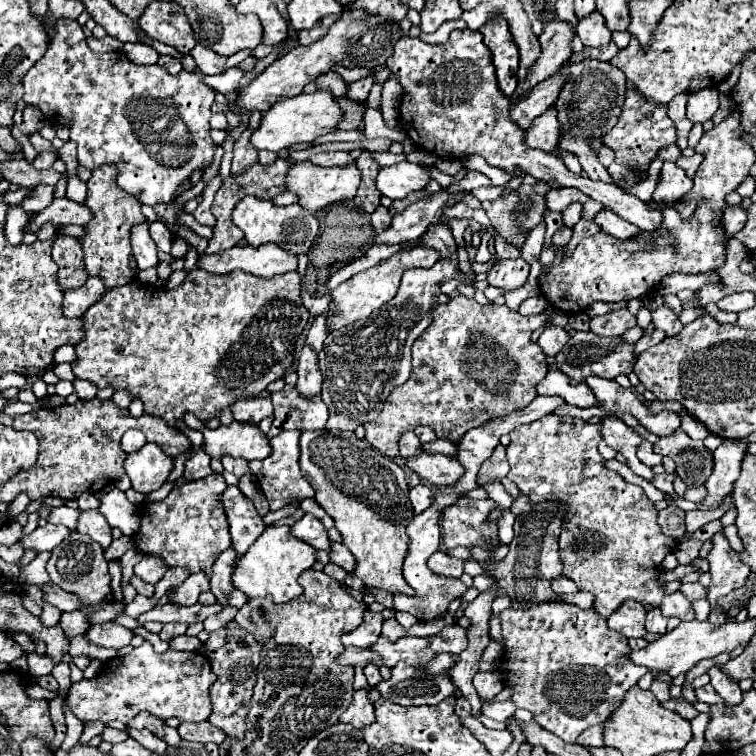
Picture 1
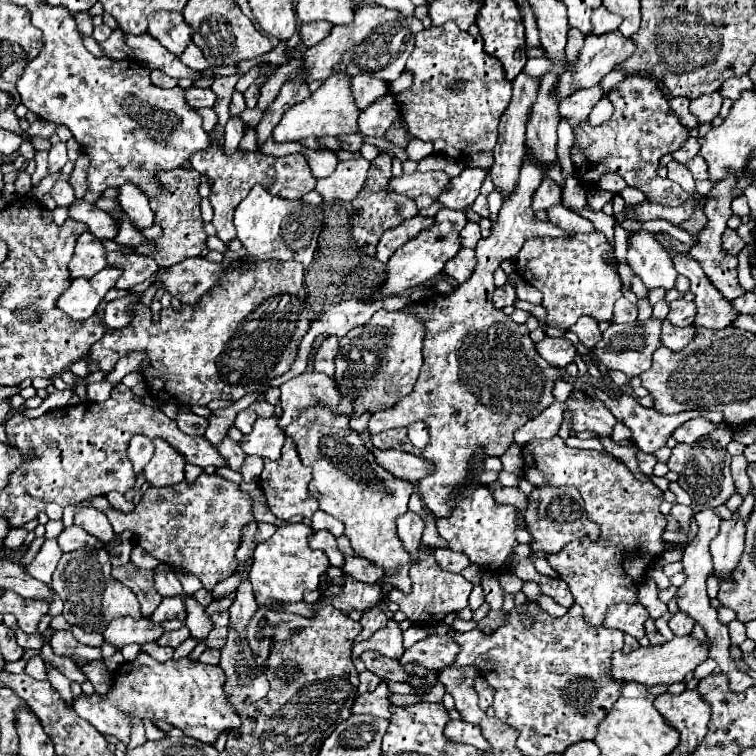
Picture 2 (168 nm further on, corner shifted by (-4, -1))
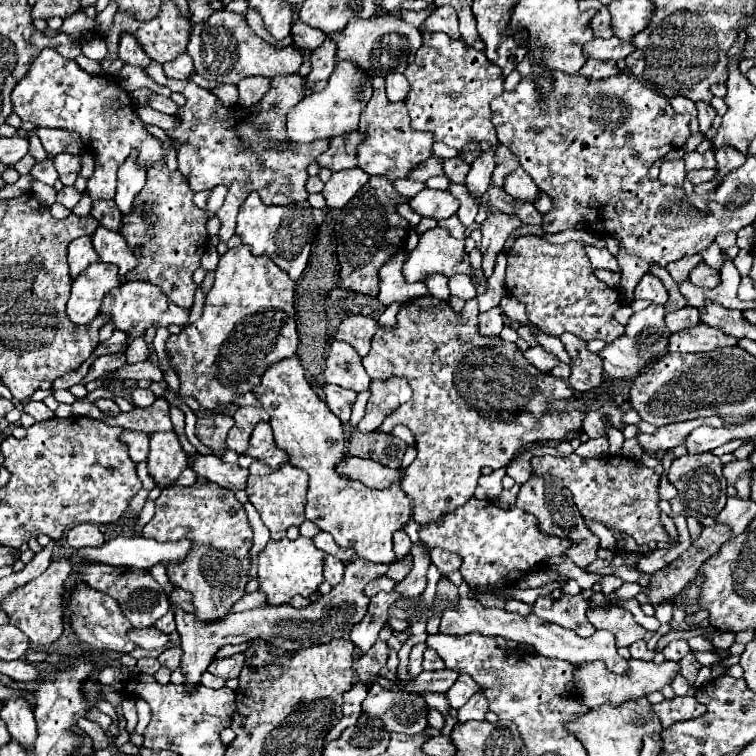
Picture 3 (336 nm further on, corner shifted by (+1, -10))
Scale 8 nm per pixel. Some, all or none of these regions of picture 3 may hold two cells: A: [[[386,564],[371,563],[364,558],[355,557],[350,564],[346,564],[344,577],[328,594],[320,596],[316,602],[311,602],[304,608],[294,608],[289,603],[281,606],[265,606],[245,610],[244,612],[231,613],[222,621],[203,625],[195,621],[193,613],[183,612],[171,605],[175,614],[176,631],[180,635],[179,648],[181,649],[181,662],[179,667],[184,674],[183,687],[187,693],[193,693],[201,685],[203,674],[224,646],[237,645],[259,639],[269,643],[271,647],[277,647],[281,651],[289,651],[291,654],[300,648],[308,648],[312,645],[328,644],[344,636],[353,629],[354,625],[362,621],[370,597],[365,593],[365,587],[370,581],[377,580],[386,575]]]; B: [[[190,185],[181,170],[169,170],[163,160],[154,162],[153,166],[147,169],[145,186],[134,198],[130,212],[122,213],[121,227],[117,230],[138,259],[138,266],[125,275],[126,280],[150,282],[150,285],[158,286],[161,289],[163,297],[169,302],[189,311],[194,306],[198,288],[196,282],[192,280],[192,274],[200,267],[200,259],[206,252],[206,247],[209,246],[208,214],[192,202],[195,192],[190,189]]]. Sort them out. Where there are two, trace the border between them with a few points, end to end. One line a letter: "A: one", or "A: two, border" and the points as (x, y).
A: one
B: one

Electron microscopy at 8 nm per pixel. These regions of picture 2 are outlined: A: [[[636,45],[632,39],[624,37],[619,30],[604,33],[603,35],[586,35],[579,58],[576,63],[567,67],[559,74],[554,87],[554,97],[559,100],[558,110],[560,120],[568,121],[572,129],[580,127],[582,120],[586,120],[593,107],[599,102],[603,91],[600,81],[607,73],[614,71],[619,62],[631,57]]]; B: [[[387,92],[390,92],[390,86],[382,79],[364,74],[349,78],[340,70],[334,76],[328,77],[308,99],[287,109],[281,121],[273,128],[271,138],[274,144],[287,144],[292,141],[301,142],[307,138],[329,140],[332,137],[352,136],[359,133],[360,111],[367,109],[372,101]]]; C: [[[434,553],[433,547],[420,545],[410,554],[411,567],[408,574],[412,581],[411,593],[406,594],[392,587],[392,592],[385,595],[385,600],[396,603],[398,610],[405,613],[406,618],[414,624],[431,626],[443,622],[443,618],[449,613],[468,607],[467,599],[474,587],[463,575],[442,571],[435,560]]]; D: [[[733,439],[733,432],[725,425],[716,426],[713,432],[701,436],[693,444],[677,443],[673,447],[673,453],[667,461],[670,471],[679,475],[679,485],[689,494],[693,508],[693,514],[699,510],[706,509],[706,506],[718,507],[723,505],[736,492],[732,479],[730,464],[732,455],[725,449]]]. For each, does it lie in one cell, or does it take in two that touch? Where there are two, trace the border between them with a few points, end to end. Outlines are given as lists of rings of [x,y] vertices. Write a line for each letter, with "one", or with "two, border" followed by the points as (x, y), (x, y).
A: two, border (599, 84), (582, 88), (559, 100)
B: two, border (350, 78), (349, 86), (354, 104), (360, 110)
C: one
D: one

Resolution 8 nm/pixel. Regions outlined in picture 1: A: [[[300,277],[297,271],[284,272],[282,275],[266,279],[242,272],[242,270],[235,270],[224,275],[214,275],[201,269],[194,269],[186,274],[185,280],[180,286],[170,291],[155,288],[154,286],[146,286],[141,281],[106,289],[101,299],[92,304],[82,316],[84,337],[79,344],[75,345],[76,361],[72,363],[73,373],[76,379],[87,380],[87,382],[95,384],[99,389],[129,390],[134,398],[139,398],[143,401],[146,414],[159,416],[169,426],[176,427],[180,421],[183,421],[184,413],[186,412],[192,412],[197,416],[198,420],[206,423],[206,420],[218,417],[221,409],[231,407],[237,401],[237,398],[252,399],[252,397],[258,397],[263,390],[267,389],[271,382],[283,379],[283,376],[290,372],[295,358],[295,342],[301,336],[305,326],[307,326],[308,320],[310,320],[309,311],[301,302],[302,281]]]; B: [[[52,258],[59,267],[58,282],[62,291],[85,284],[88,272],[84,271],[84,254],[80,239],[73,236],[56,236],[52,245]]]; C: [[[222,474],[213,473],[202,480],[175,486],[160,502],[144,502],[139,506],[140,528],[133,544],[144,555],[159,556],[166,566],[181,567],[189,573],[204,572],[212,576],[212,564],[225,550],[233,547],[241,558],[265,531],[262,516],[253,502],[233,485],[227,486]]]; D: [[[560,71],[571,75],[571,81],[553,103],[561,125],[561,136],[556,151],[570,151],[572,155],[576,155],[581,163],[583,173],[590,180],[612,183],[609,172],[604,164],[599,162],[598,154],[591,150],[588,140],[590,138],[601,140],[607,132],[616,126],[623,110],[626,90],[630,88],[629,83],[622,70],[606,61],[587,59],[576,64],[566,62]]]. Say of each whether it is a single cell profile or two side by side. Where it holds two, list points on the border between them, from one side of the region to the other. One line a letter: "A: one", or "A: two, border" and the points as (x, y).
A: one
B: one
C: two, border (228, 487), (222, 494), (221, 501), (229, 526), (232, 546)
D: one

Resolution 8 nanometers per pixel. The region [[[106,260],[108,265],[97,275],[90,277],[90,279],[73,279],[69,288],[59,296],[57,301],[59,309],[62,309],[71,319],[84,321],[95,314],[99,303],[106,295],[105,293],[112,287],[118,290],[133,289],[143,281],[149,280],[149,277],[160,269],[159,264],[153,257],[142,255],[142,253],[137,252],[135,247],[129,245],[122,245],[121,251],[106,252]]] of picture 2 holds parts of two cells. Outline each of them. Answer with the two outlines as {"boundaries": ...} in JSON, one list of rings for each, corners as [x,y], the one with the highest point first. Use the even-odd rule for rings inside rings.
{"boundaries":[[[[122,245],[121,251],[106,252],[108,265],[122,269],[121,277],[117,280],[115,289],[133,289],[136,285],[149,280],[158,271],[159,264],[149,255],[142,255],[135,247]]],[[[106,265],[90,279],[73,279],[69,288],[59,296],[57,301],[59,309],[75,321],[84,321],[95,314],[105,293],[112,287],[115,288],[121,274],[122,269]]]]}

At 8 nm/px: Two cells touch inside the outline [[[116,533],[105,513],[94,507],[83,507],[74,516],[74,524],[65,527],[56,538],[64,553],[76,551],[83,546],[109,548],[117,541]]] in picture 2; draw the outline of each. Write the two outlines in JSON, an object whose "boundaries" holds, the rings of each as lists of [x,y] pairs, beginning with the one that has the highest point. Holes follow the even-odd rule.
{"boundaries":[[[[92,506],[83,507],[76,513],[74,525],[83,528],[89,535],[99,539],[107,548],[118,539],[105,513]]],[[[71,525],[70,527],[65,527],[61,533],[59,533],[56,538],[57,543],[59,543],[59,548],[64,553],[76,551],[76,549],[83,548],[83,546],[90,546],[93,548],[104,548],[104,544],[89,535],[83,528],[77,525]]]]}

